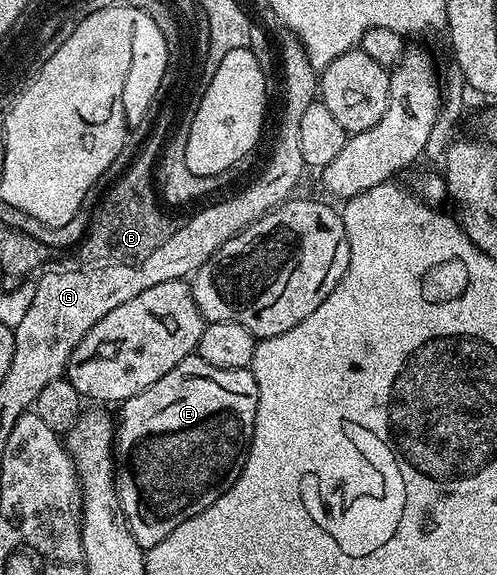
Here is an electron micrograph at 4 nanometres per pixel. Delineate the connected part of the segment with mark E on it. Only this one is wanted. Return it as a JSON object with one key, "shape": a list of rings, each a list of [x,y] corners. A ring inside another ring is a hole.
{"shape":[[[196,353],[189,355],[183,361],[179,361],[179,365],[175,365],[175,369],[171,369],[171,373],[163,373],[163,377],[159,377],[159,381],[155,381],[155,385],[143,389],[143,393],[139,393],[128,399],[126,403],[120,404],[121,419],[119,415],[119,422],[115,427],[115,447],[120,458],[121,455],[125,458],[125,464],[122,467],[120,464],[115,475],[117,500],[121,505],[121,512],[125,515],[125,524],[131,529],[131,533],[139,546],[148,549],[159,545],[159,541],[163,541],[163,537],[167,537],[167,533],[171,533],[171,529],[183,525],[183,521],[195,517],[195,513],[203,513],[203,509],[207,509],[207,505],[211,505],[222,493],[231,489],[231,485],[243,469],[246,455],[249,454],[249,442],[253,439],[253,430],[255,429],[255,409],[258,405],[259,385],[255,385],[252,370],[215,369],[215,365],[207,365]]]}

